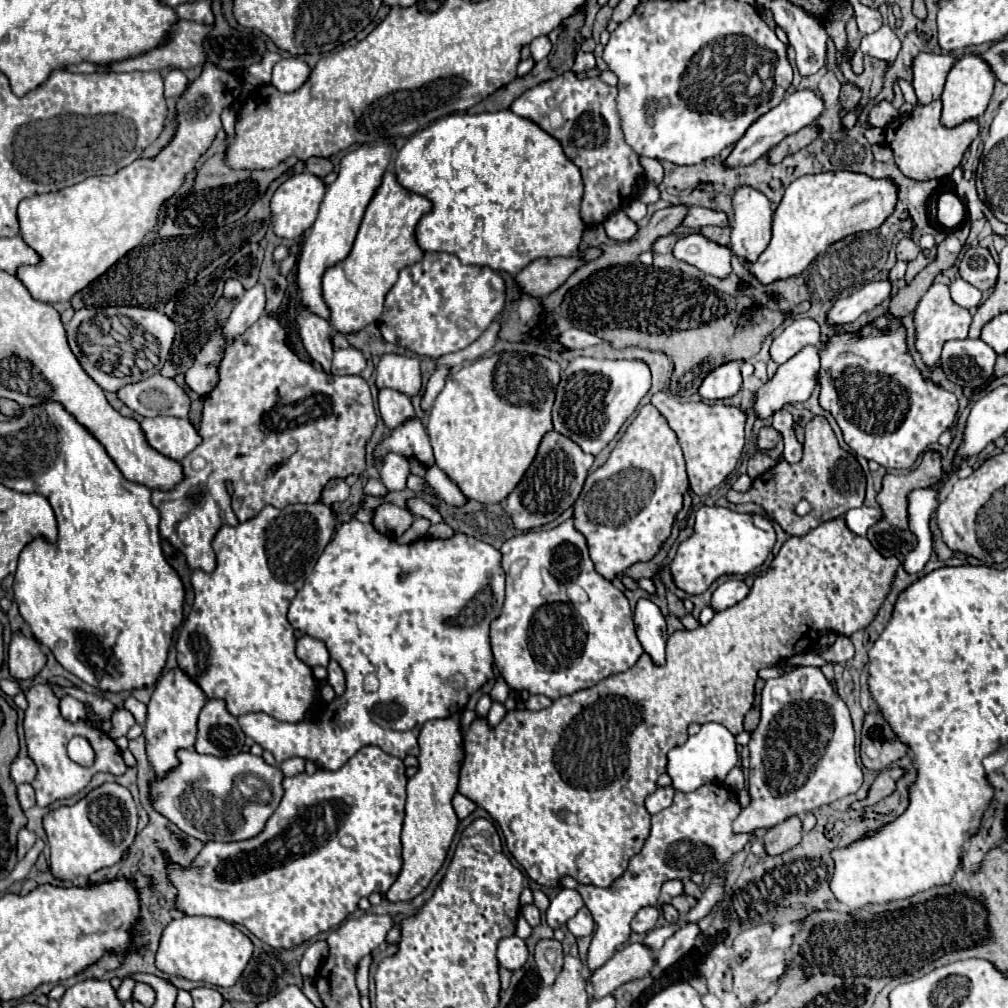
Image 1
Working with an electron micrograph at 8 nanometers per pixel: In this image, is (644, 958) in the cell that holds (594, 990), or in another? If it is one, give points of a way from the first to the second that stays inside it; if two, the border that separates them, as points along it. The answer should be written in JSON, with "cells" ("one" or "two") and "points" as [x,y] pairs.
{"cells":"one","points":[[604,984],[619,969]]}

